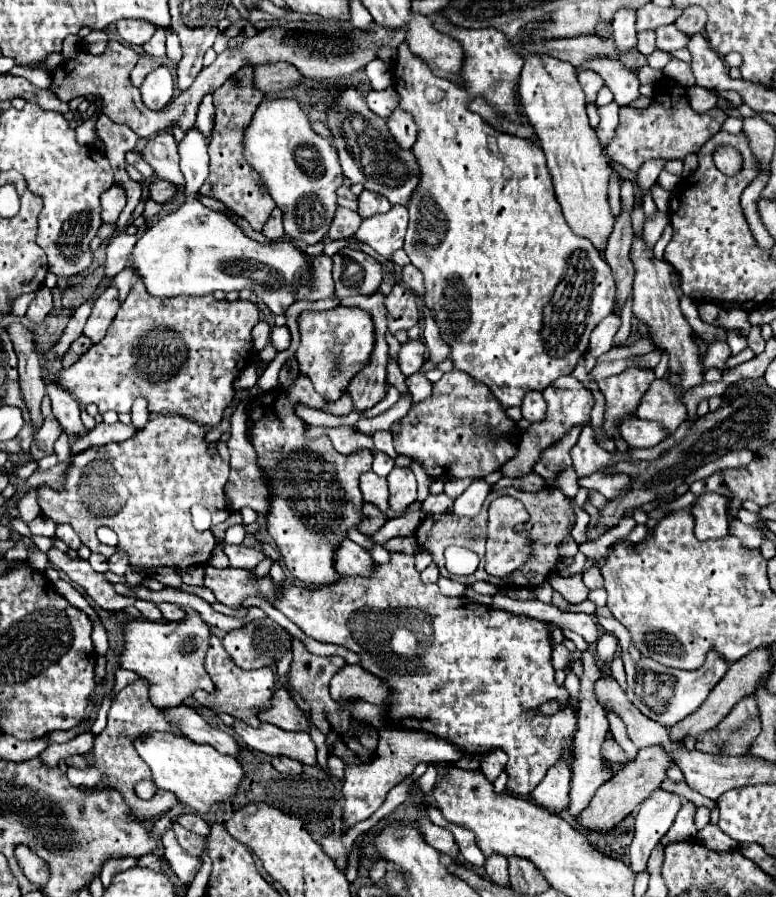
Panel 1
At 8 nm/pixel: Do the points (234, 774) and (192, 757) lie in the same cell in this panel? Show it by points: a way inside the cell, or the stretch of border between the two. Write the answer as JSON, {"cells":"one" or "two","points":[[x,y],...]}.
{"cells":"one","points":[[213,764]]}

